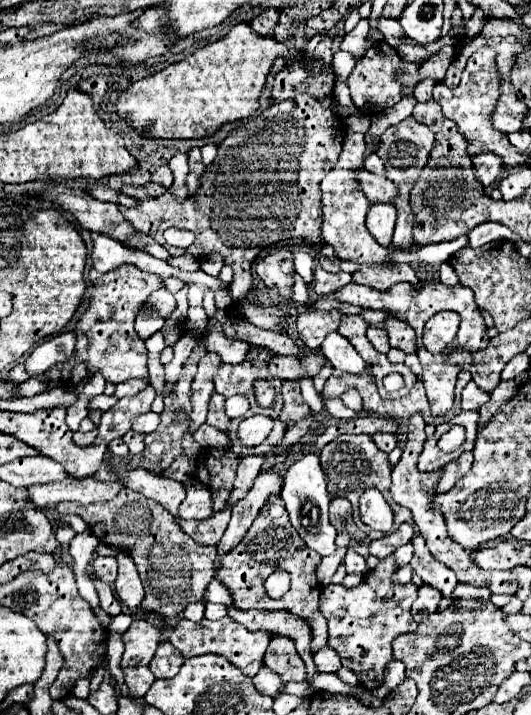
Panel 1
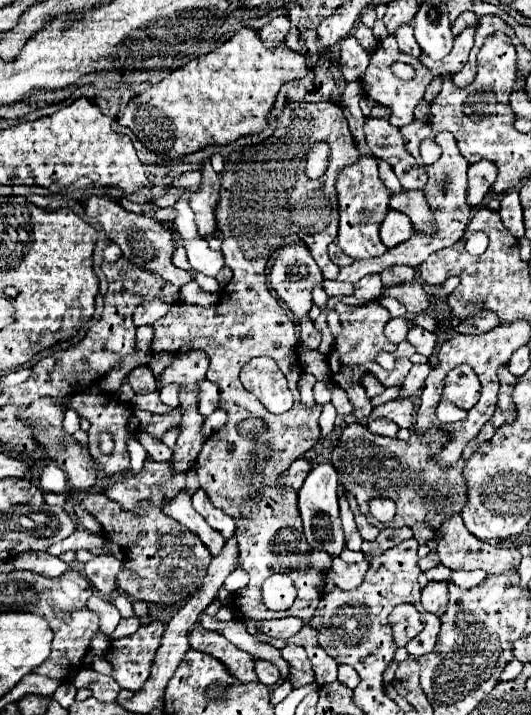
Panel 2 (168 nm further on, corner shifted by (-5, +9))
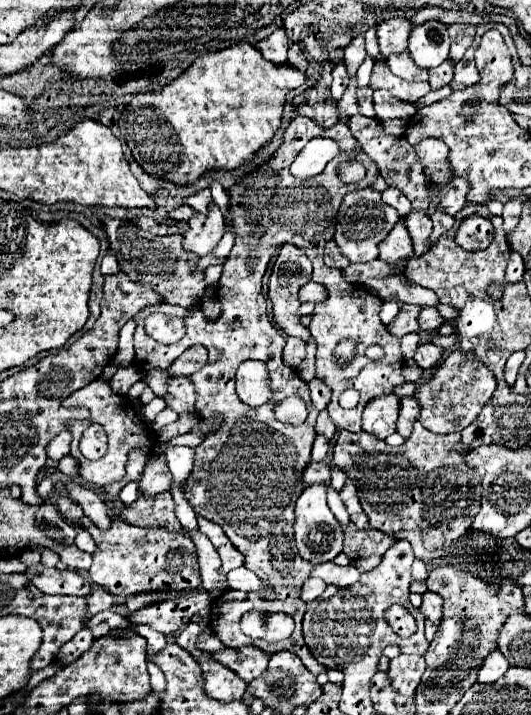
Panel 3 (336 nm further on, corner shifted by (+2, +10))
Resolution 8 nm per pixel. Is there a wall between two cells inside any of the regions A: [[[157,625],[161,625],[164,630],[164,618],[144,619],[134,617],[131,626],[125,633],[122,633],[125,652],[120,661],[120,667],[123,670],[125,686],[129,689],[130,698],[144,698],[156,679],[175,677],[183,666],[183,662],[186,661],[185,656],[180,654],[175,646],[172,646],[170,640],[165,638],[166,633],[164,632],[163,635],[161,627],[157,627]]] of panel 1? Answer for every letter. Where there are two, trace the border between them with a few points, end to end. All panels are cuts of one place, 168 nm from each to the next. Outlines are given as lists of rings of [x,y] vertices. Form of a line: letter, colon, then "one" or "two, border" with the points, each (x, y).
A: two, border (165, 638), (156, 647), (154, 655), (148, 664), (148, 669), (156, 678)

